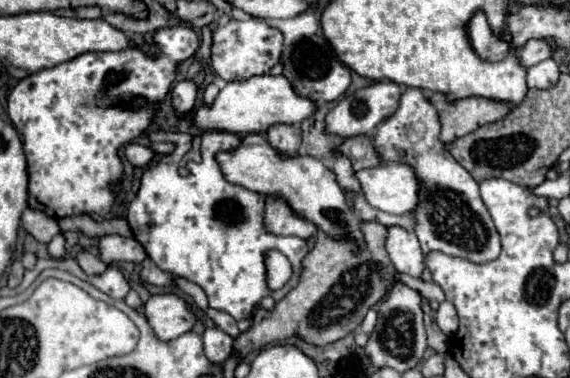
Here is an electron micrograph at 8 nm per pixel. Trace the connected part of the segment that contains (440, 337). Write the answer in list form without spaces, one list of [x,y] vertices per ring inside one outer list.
[[[423,300],[423,314],[425,314],[425,330],[427,330],[427,344],[435,352],[445,352],[449,346],[449,338],[437,328],[435,324],[435,310],[429,308],[429,302]]]

